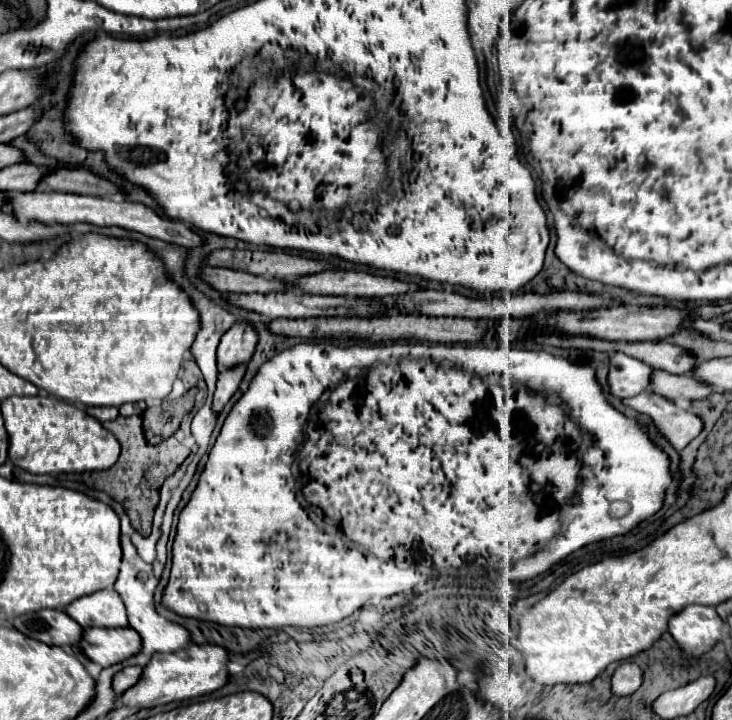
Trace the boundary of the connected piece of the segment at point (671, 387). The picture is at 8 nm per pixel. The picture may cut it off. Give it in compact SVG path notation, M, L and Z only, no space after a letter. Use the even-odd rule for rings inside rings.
M654 371L652 375L652 385L650 385L656 393L668 397L668 399L688 399L688 401L696 401L696 399L704 399L710 397L714 391L706 387L704 381L690 377L690 375L670 375L666 371Z

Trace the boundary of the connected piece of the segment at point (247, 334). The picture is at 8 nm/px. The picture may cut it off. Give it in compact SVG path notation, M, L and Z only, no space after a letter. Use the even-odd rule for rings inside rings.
M238 319L222 337L218 345L218 367L234 367L252 359L258 343L258 333L250 321Z

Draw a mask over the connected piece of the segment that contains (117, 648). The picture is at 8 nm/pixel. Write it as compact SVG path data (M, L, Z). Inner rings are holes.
M92 627L84 631L80 647L84 649L90 661L102 667L110 667L140 653L142 643L140 643L140 635L136 635L132 627L124 627L124 629Z

